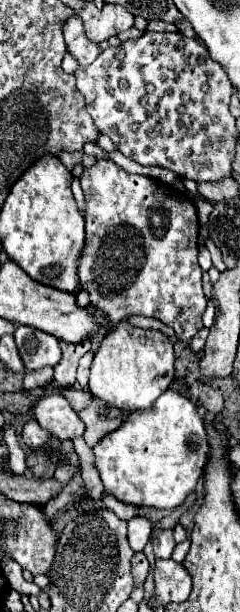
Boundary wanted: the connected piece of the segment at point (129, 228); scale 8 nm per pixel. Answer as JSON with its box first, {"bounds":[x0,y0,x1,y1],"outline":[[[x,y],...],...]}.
{"bounds":[79,160,207,344],"outline":[[[97,160],[91,168],[83,170],[81,188],[87,202],[87,244],[79,260],[79,282],[81,288],[89,292],[91,306],[105,310],[113,322],[121,322],[131,314],[157,318],[171,326],[179,340],[189,344],[189,340],[203,328],[201,316],[207,304],[201,288],[203,272],[197,262],[199,220],[191,198],[155,178],[127,174],[111,160]]]}

